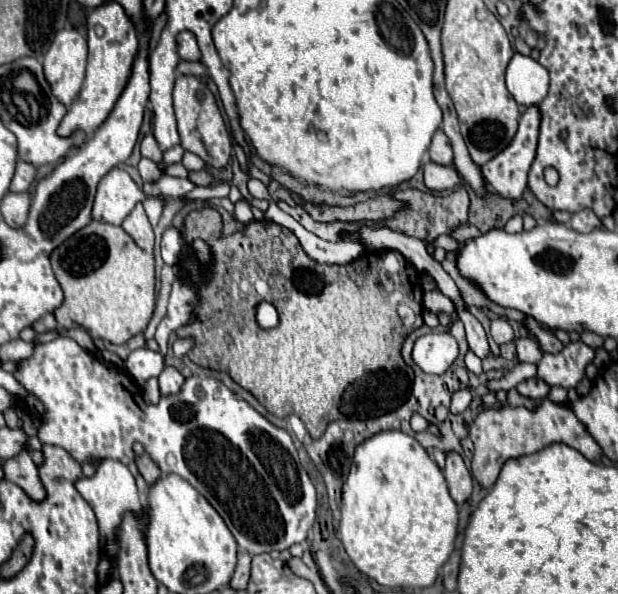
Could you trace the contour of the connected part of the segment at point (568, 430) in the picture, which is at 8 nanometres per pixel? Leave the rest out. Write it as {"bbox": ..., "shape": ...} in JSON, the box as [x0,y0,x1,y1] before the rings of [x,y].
{"bbox":[470,399,602,489],"shape":[[[544,399],[544,403],[536,411],[528,411],[524,407],[514,409],[508,405],[502,409],[484,409],[470,425],[470,439],[474,443],[472,475],[486,489],[496,483],[502,463],[506,463],[506,459],[532,455],[534,451],[540,451],[550,443],[566,443],[568,447],[582,451],[582,455],[586,455],[586,459],[590,461],[598,461],[602,457],[602,449],[588,435],[588,431],[576,419],[572,409],[568,405],[556,405],[548,399]]]}

